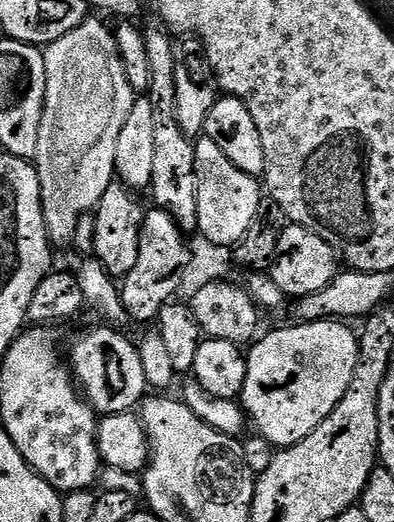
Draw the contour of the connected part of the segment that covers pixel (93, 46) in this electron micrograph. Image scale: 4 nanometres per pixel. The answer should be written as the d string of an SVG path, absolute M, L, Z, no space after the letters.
M89 16L81 25L73 28L73 32L65 32L61 40L53 40L43 50L47 91L33 165L41 184L45 228L55 248L67 246L74 240L79 221L94 211L101 196L105 196L105 188L116 181L117 136L121 136L121 128L137 97L129 84L129 76L125 76L125 64L121 60L115 30L95 17L99 16Z

